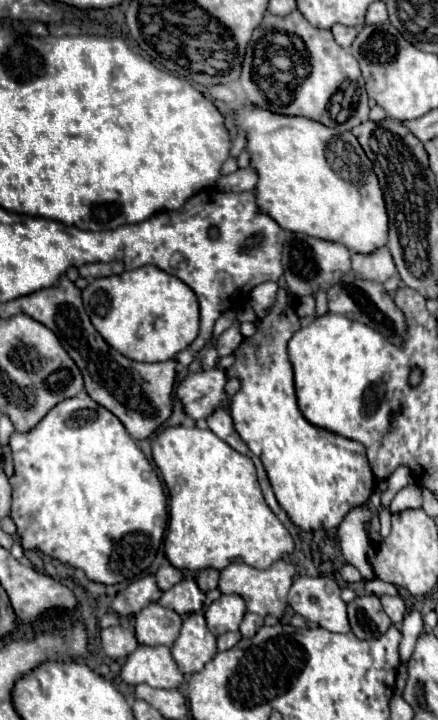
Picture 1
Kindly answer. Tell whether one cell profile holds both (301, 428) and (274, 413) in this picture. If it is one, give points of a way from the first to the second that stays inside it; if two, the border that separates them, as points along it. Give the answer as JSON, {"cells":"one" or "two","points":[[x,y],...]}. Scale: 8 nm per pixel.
{"cells":"one","points":[[299,429]]}

